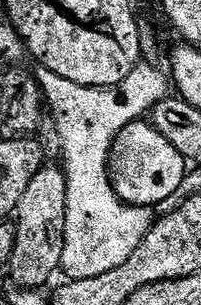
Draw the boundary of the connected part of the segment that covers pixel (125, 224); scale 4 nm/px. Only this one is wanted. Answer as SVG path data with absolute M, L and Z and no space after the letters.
M147 23L140 26L140 55L142 61L122 83L106 88L73 83L44 66L39 66L34 73L64 144L62 168L68 179L68 198L60 268L65 278L74 281L94 279L94 275L106 275L106 271L122 267L122 263L138 251L138 243L146 239L154 224L151 208L128 205L116 194L108 171L112 144L117 136L130 123L145 118L170 91L167 74L158 70L166 65L160 33Z

